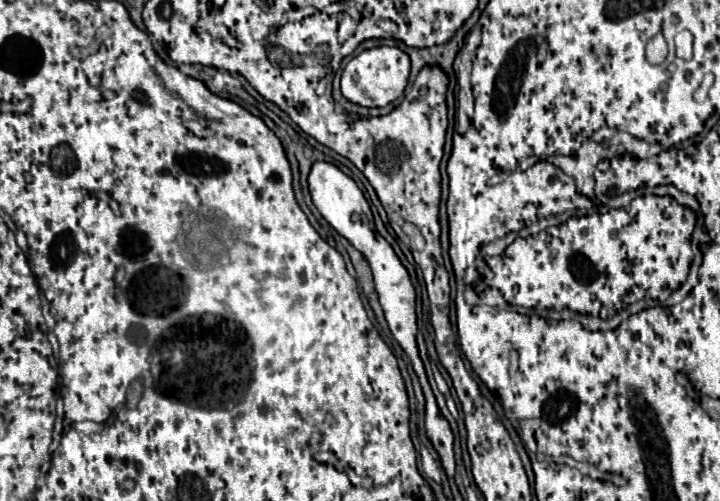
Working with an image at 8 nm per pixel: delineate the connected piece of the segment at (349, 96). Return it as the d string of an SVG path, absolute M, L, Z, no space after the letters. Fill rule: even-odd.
M380 46L380 48L372 48L372 50L364 50L362 54L354 56L340 78L340 88L346 100L372 108L372 106L386 106L392 100L400 98L406 84L408 84L408 74L410 74L410 60L408 56L398 50L398 48L390 48L390 46Z

